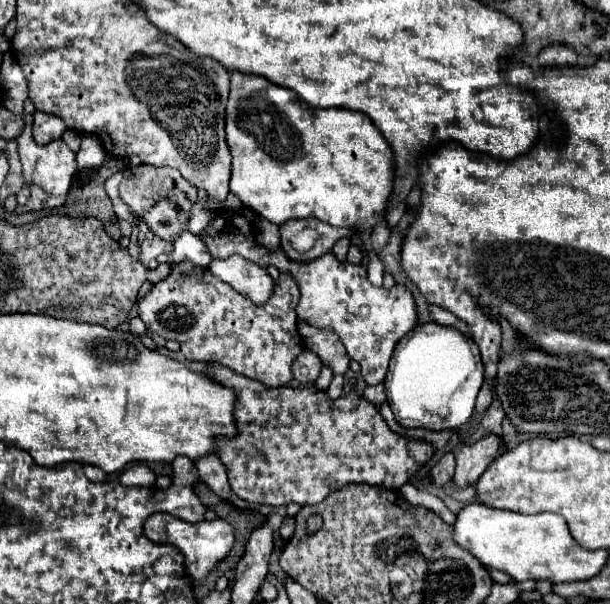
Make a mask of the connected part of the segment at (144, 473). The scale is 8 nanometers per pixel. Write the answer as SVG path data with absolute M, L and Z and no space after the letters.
M134 465L134 467L128 467L122 471L120 475L120 483L122 485L146 485L146 487L152 487L156 483L156 475L152 473L150 467L146 465Z

